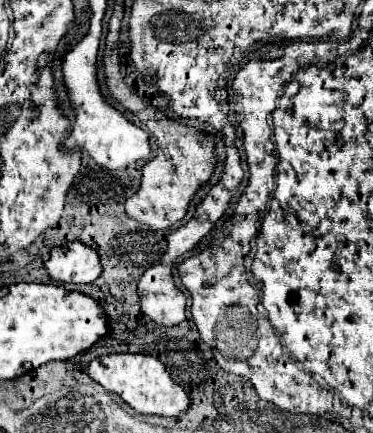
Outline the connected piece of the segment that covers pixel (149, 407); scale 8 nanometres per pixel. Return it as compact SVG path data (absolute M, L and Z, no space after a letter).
M106 354L98 356L88 364L88 374L92 380L102 384L108 392L118 394L128 406L132 406L140 414L156 414L156 416L178 416L188 408L188 394L178 386L160 360L148 354Z

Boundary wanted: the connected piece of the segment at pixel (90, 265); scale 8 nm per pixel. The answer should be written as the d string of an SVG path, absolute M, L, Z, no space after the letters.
M68 242L50 252L48 262L44 262L48 276L56 282L94 282L100 272L100 260L96 250L84 246L82 242Z

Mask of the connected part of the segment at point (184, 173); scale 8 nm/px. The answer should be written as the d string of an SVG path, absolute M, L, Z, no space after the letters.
M158 114L144 122L158 140L158 152L156 158L142 168L142 182L138 192L134 192L124 204L130 218L150 226L152 230L168 230L184 218L190 198L194 196L196 188L210 178L216 162L212 138L202 134L198 128L168 120L168 116Z

